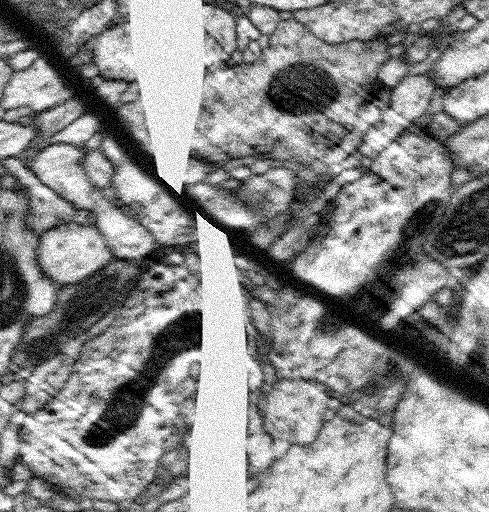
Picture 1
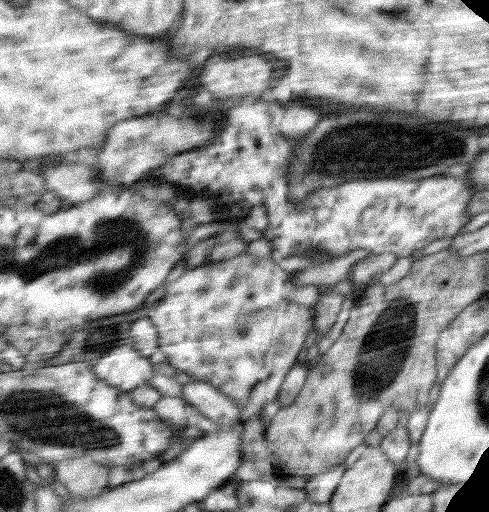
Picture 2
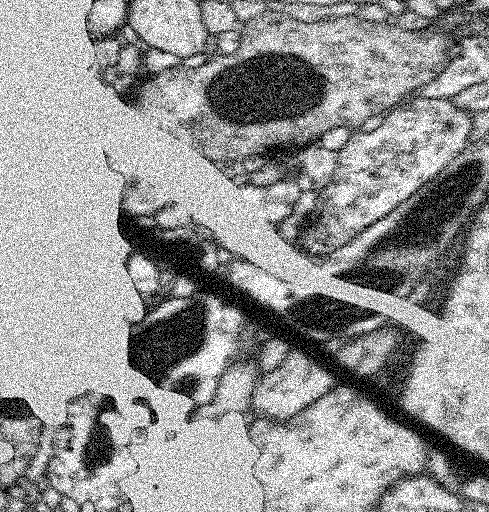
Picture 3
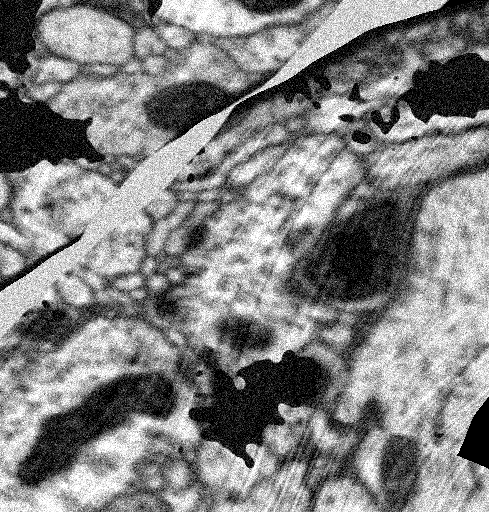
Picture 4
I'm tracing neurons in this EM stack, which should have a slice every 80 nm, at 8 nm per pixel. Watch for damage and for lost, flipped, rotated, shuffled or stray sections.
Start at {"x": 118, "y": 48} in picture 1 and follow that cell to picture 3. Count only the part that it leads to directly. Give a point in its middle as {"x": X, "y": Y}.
{"x": 175, "y": 22}

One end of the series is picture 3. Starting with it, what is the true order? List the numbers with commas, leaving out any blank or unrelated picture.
3, 2, 4, 1

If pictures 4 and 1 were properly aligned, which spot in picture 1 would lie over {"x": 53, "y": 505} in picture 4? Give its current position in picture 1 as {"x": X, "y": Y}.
{"x": 119, "y": 465}

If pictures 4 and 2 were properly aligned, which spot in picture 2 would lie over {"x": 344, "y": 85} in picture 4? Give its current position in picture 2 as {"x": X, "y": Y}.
{"x": 486, "y": 260}

